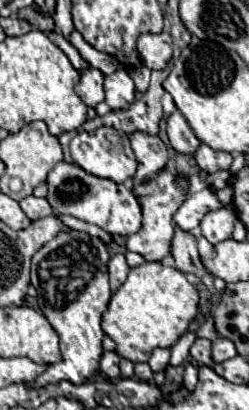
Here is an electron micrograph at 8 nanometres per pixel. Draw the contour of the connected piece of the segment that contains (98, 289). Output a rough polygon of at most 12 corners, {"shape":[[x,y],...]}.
{"shape":[[77,230],[33,256],[61,362],[33,388],[83,384],[103,354],[107,246]]}

